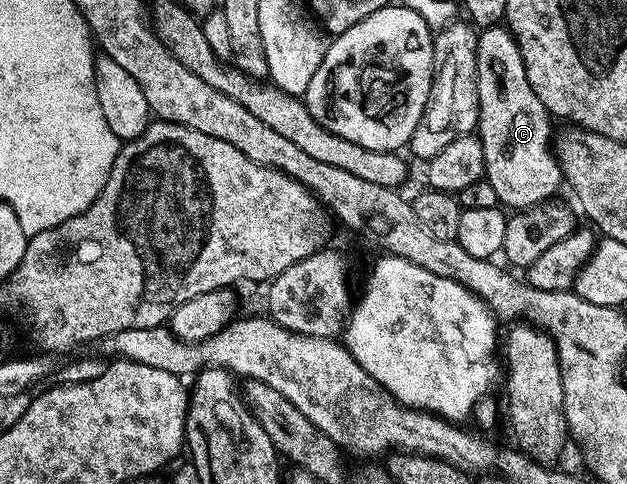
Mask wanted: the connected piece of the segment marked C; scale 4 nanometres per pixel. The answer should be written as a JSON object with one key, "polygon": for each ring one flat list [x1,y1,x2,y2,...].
{"polygon":[[502,24,484,28,479,33,477,51,477,71,479,72,479,124,477,136,483,144,487,171,485,179,497,191,500,206,518,211,530,205,542,205,556,196,559,185,564,184,563,171,553,148,553,118,551,112,541,103,537,91,529,83,525,63,521,57,519,44,510,28]]}

